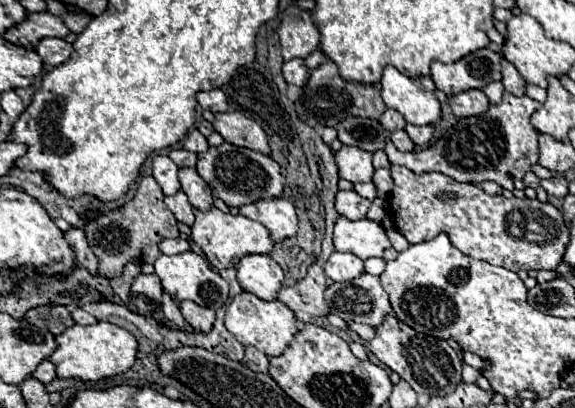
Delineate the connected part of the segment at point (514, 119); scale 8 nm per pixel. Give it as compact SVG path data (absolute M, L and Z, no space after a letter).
M504 92L502 102L490 106L480 116L460 118L456 130L448 130L438 142L420 150L420 154L406 154L386 140L386 154L390 164L400 164L416 174L442 172L458 182L484 182L492 180L506 190L514 190L512 180L522 178L532 164L538 164L538 132L530 124L530 118L540 110L540 102L528 96L512 96Z

